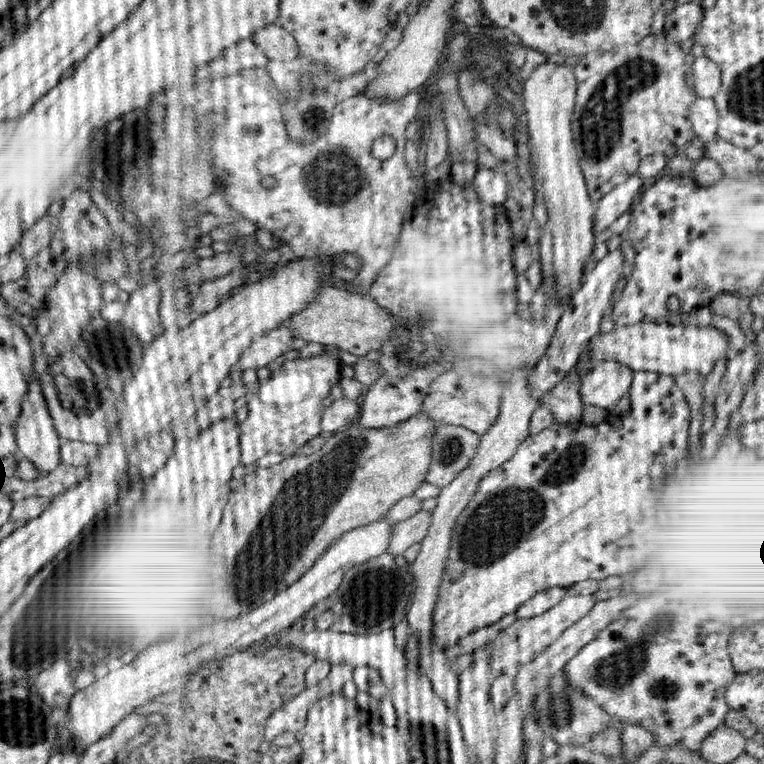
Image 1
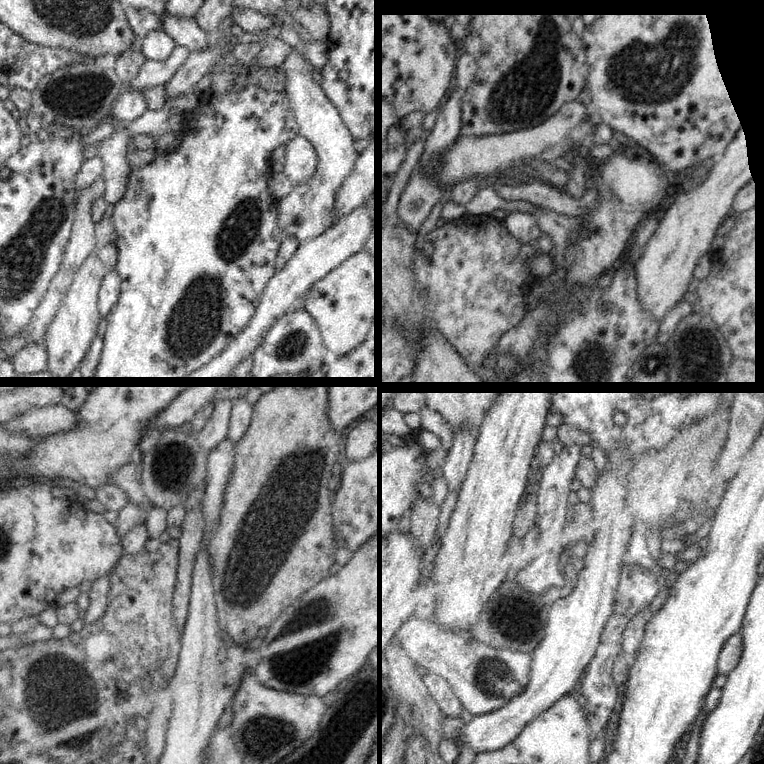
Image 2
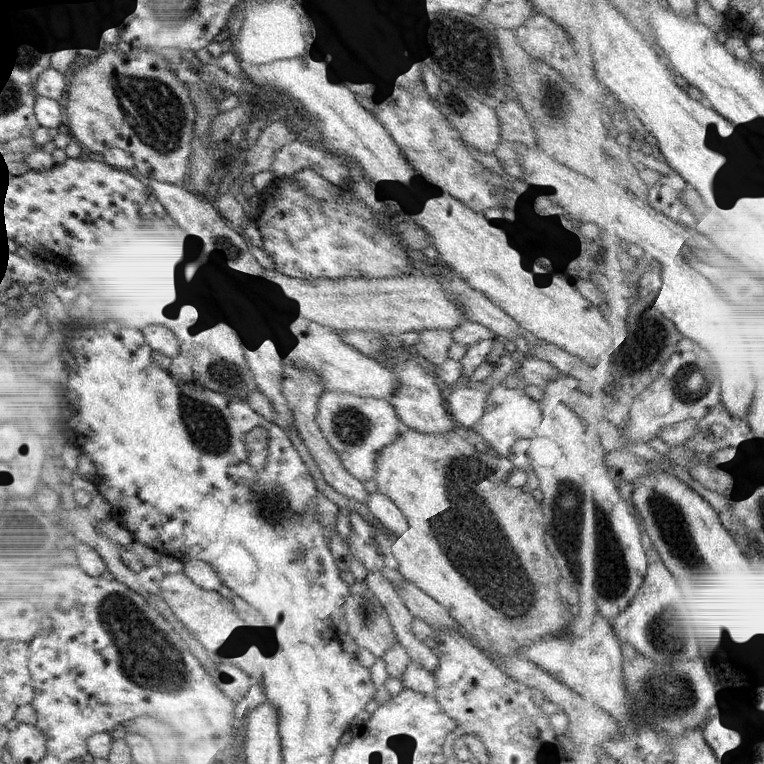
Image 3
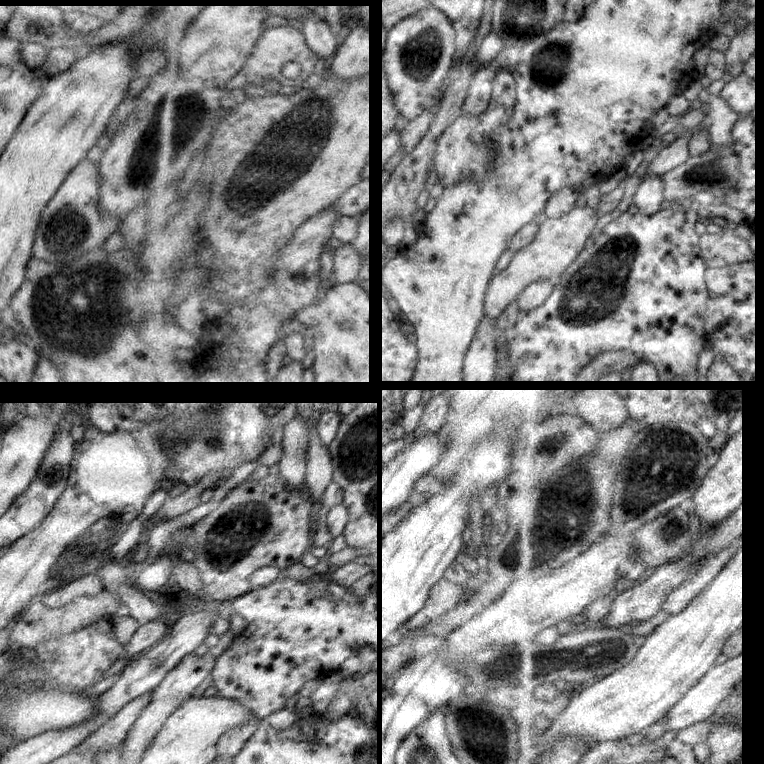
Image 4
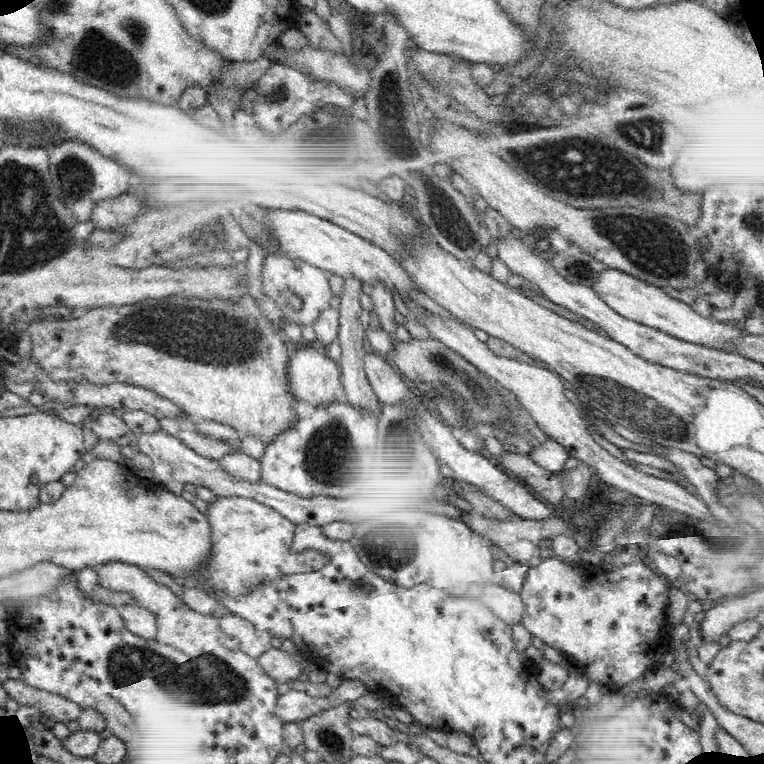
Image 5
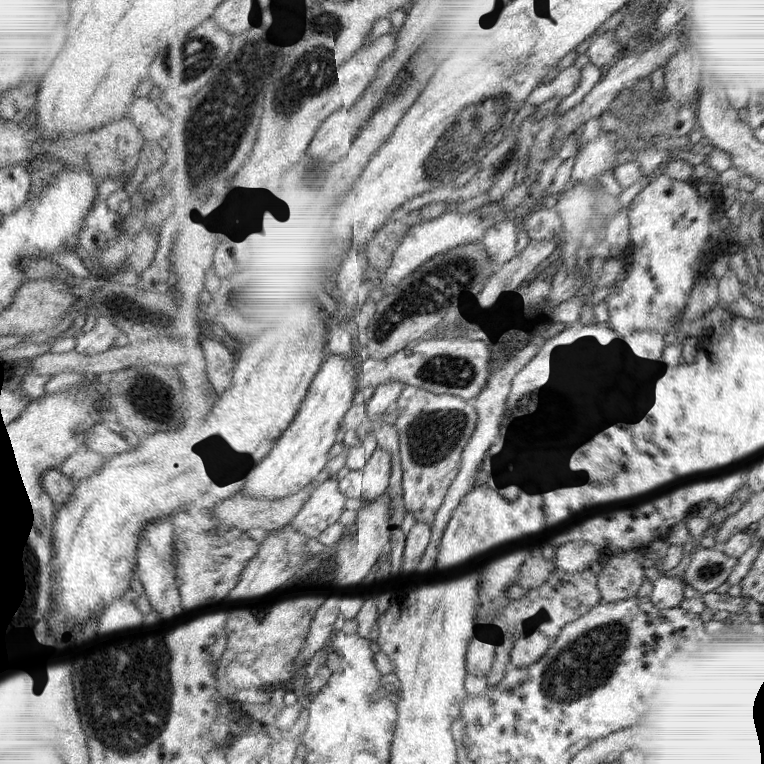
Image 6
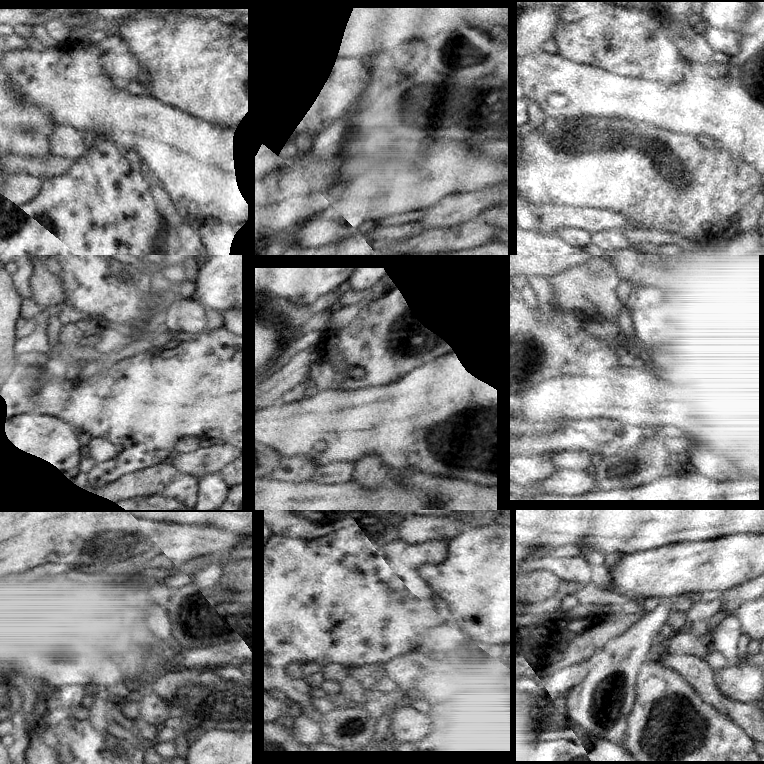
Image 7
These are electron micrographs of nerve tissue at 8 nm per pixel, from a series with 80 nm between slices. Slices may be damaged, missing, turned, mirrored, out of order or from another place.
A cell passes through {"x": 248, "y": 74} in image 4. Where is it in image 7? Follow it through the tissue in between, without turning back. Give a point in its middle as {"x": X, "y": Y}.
{"x": 760, "y": 618}

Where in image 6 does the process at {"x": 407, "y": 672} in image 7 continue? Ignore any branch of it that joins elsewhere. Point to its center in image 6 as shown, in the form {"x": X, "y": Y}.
{"x": 622, "y": 578}

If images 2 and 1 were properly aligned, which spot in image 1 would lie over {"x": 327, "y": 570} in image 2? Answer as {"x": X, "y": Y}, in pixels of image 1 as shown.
{"x": 235, "y": 489}

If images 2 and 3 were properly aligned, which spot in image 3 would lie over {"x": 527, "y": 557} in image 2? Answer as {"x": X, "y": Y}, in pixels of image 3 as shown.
{"x": 619, "y": 292}

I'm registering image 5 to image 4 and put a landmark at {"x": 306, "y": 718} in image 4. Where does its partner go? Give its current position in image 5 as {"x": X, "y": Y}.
{"x": 527, "y": 672}

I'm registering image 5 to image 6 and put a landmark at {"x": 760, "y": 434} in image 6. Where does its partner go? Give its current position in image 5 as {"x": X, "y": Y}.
{"x": 492, "y": 717}

